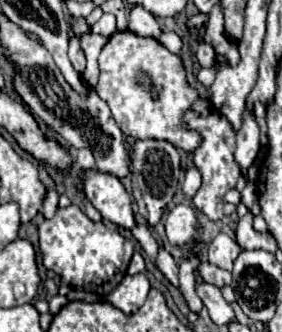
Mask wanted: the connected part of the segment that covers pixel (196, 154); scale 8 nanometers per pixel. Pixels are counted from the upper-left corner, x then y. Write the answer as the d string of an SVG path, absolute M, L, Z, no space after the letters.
M214 107L206 115L198 115L198 113L192 113L192 111L184 113L184 129L196 131L200 135L200 145L192 151L192 163L202 175L202 187L194 195L192 203L208 219L218 221L218 219L224 217L222 197L226 195L226 191L236 187L236 181L238 181L238 175L240 175L240 167L234 161L236 131L232 129L232 125L228 125L228 121L224 121L224 117L220 117L220 111L214 109Z

